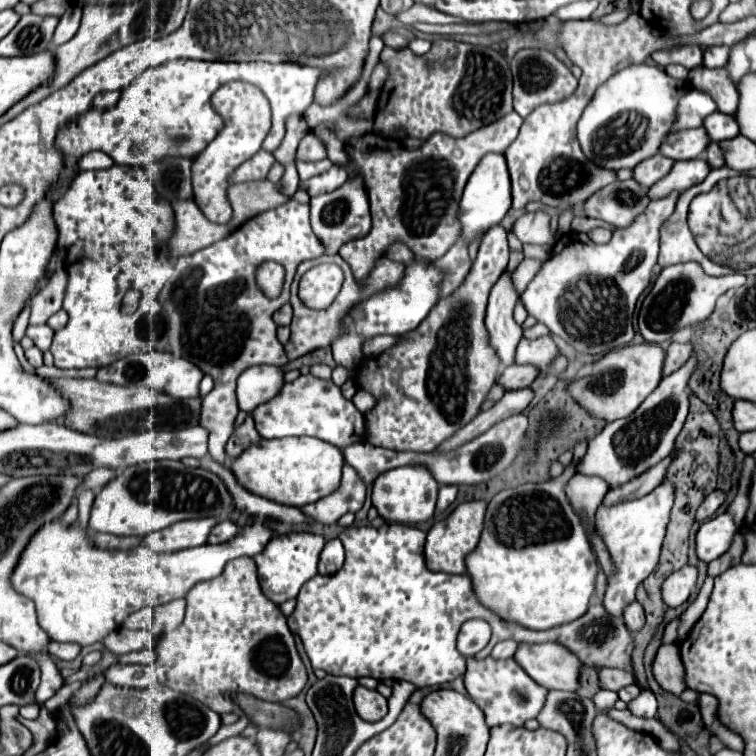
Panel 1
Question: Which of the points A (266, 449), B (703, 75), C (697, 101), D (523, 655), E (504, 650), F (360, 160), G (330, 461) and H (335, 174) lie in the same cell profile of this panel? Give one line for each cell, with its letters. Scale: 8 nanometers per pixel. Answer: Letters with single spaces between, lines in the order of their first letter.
A G
B
C
D
E
F
H

